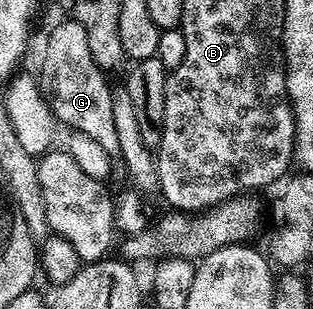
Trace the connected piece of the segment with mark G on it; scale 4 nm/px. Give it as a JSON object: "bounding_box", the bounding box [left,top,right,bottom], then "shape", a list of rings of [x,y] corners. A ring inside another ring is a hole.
{"bounding_box":[37,17,119,155],"shape":[[[70,17],[64,18],[64,23],[57,24],[48,33],[47,44],[43,47],[43,64],[37,71],[37,78],[43,98],[60,124],[63,122],[67,129],[93,137],[107,155],[119,155],[110,101],[112,84],[107,83],[108,76],[93,61],[93,53],[89,53],[85,29],[81,29],[81,25],[74,23]]]}

